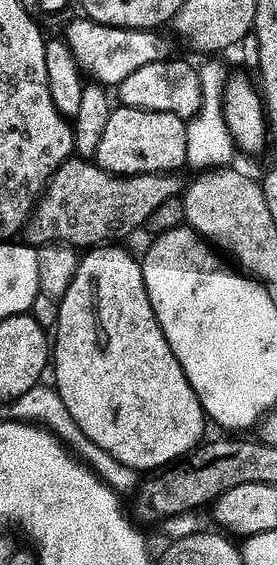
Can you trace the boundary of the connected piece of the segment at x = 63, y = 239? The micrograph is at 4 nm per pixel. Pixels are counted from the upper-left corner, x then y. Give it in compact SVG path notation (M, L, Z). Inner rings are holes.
M72 157L54 176L43 197L38 199L25 227L30 245L40 248L66 243L74 248L94 248L127 238L134 230L143 230L149 216L169 200L184 193L185 182L178 173L138 174L132 178L111 174L94 161ZM83 246L83 247L81 247Z

